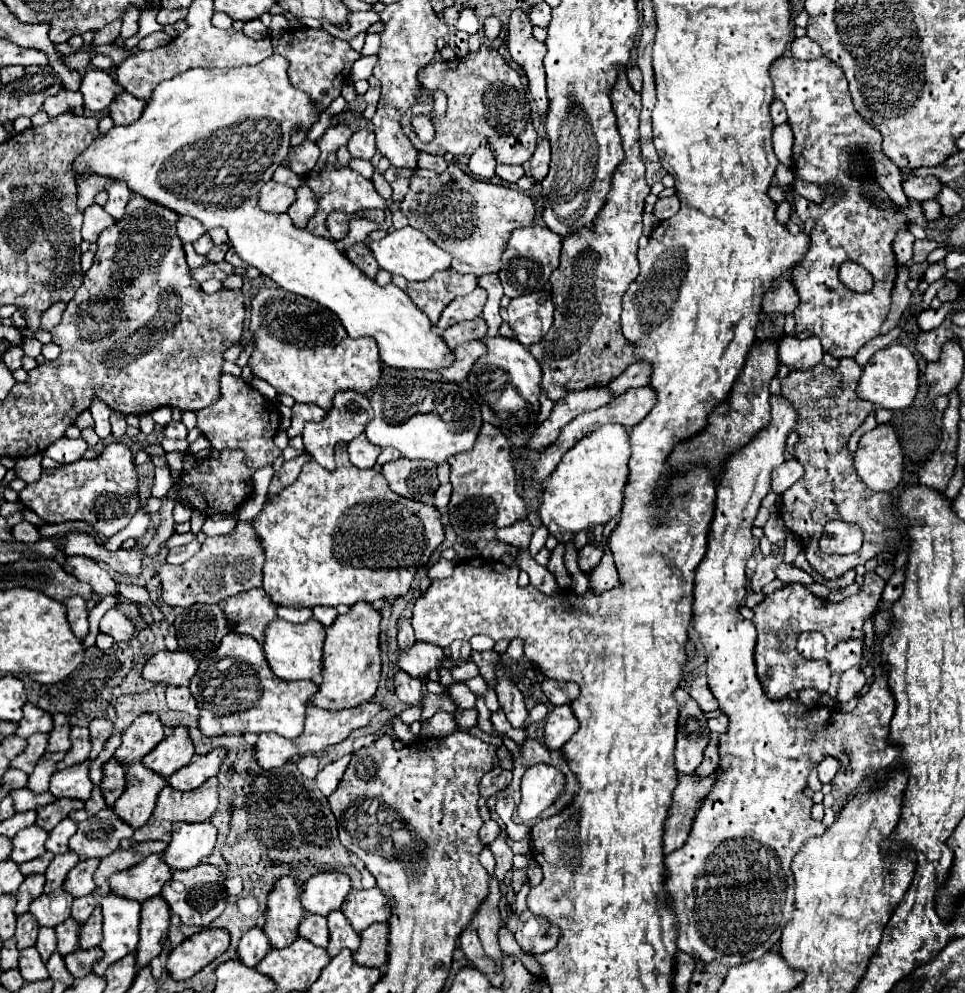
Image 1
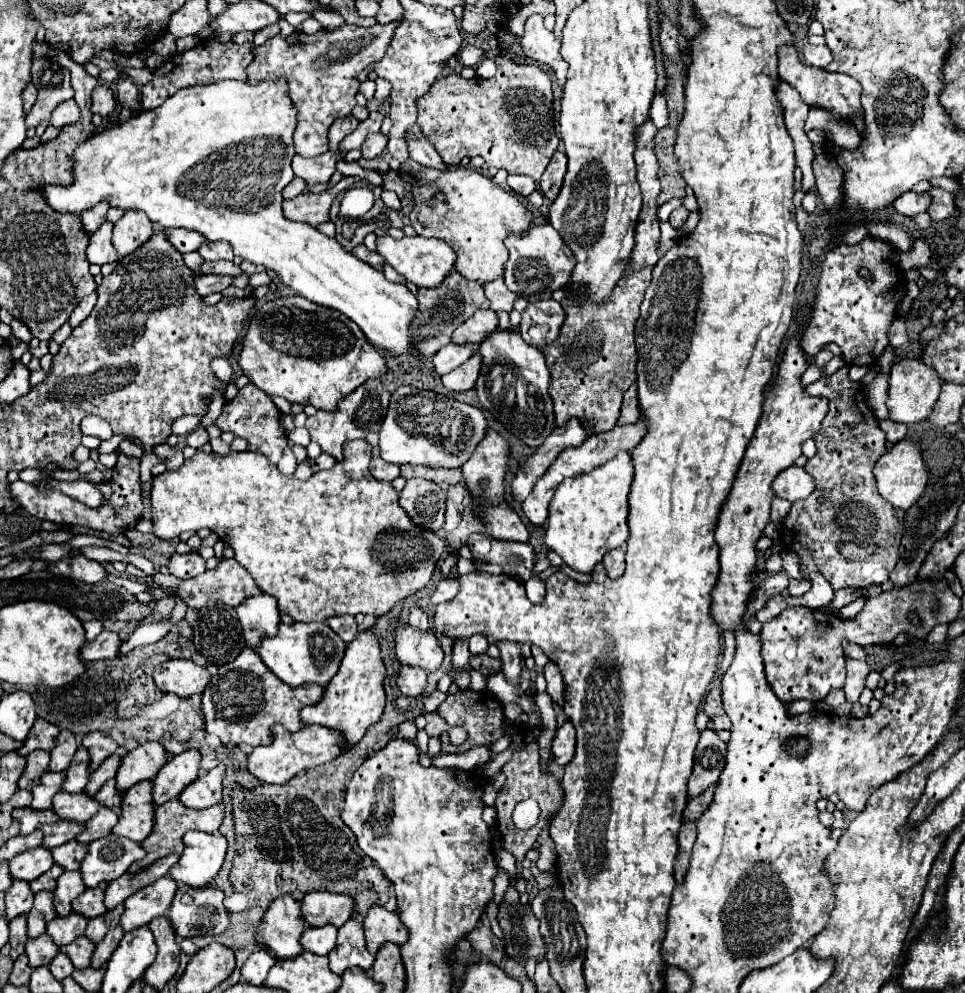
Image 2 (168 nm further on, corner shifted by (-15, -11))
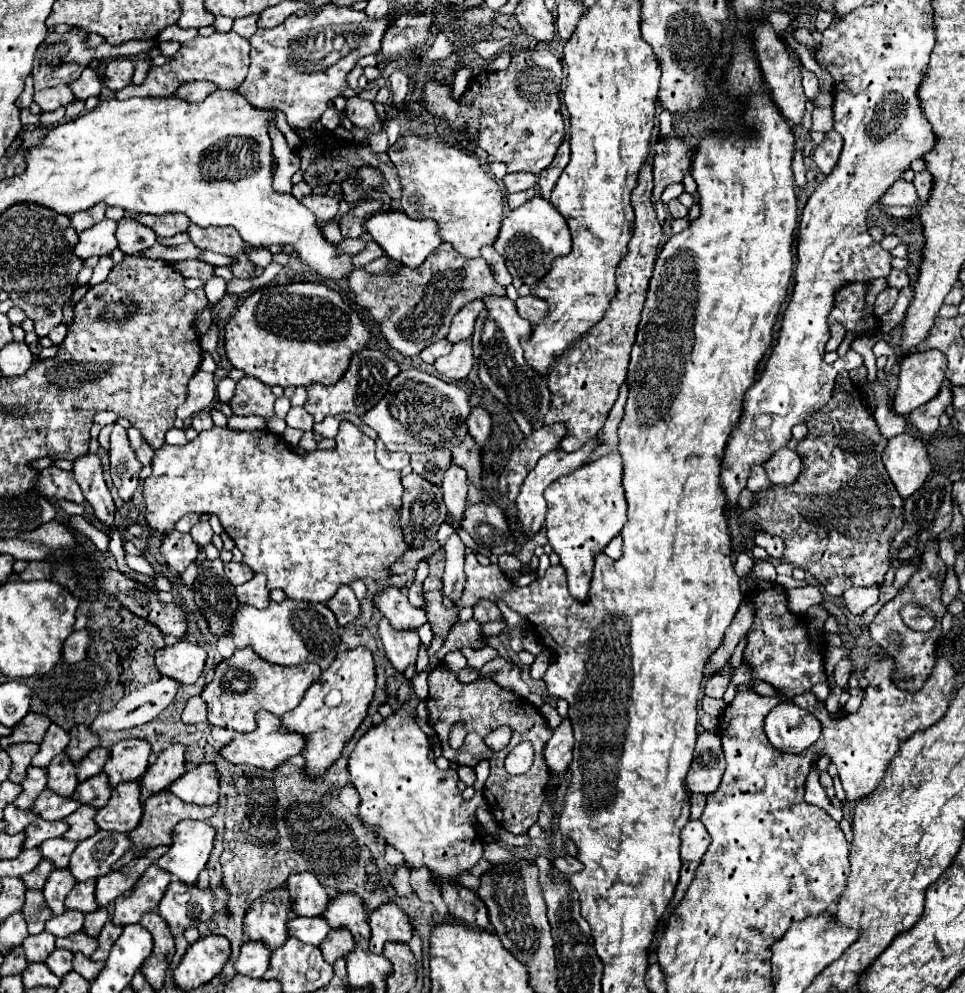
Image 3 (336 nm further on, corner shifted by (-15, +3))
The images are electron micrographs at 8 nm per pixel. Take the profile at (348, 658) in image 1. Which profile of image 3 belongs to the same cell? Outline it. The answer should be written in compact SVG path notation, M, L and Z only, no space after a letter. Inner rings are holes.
M358 646L354 650L344 650L336 656L328 670L322 672L320 684L312 684L304 696L304 700L290 712L282 716L282 726L290 732L304 736L304 772L312 778L320 778L338 758L346 742L360 728L362 720L368 714L368 706L374 698L376 674L372 654ZM330 694L338 694L338 700L328 702Z

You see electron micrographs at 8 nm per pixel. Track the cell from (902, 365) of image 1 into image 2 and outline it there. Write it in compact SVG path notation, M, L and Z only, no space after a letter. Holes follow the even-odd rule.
M902 358L900 362L896 362L892 366L890 388L888 388L890 420L914 424L928 418L940 396L940 386L942 386L942 380L938 378L938 374L930 366L926 366L920 358Z

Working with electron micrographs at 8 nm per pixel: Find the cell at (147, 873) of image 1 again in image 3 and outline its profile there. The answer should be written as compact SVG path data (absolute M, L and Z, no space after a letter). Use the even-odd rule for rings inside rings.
M148 866L142 878L136 882L136 886L130 890L130 894L126 892L116 898L114 902L116 912L112 916L112 922L116 926L136 924L146 912L156 910L168 884L170 884L168 872L160 870L158 866Z

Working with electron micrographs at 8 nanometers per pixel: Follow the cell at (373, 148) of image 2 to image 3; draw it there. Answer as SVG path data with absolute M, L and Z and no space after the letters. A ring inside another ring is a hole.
M352 96L346 100L346 114L354 126L364 128L364 130L368 130L376 122L380 122L374 104L370 100L362 100L358 96Z

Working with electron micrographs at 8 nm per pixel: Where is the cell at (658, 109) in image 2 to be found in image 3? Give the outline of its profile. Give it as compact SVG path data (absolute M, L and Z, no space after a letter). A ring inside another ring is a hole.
M660 112L658 120L660 120L660 140L664 140L664 138L668 138L670 132L672 132L672 114Z

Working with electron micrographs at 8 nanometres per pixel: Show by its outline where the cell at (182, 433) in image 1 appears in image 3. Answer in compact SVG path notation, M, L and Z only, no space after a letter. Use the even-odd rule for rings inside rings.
M202 410L202 412L198 412L198 414L192 418L192 428L198 430L198 432L202 432L202 430L210 430L212 426L214 426L214 422L212 422L208 410Z

